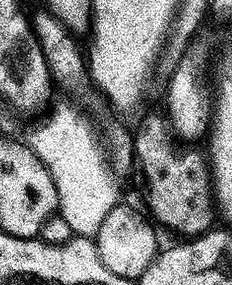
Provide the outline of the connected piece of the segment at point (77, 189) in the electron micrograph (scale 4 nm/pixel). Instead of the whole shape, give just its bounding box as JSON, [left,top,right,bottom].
[30,109,121,239]

